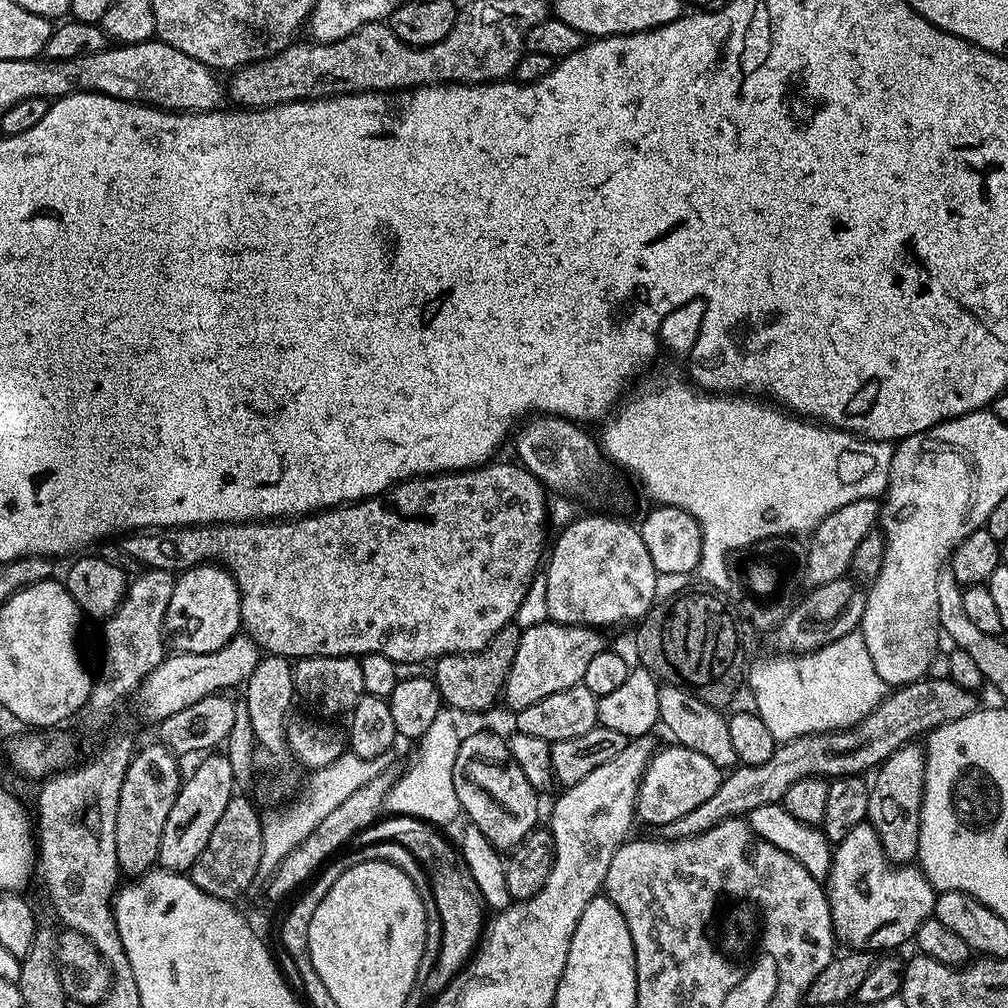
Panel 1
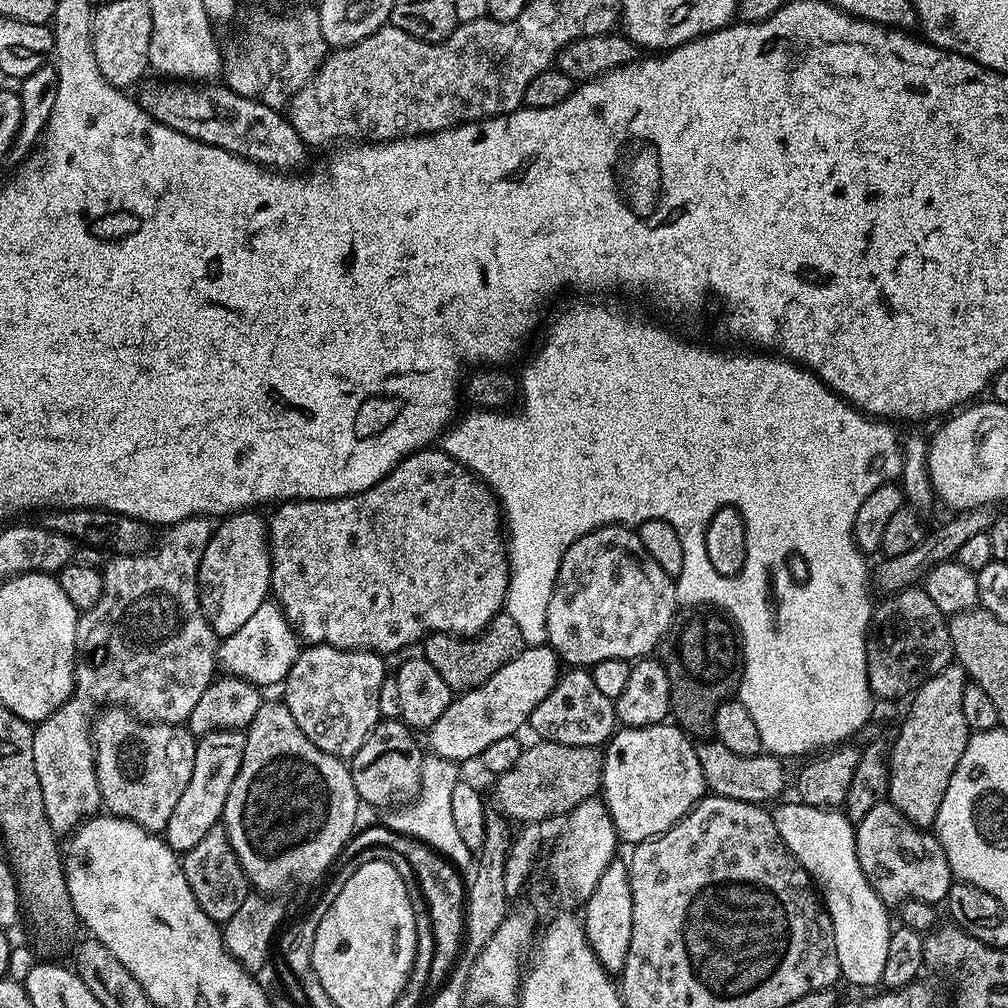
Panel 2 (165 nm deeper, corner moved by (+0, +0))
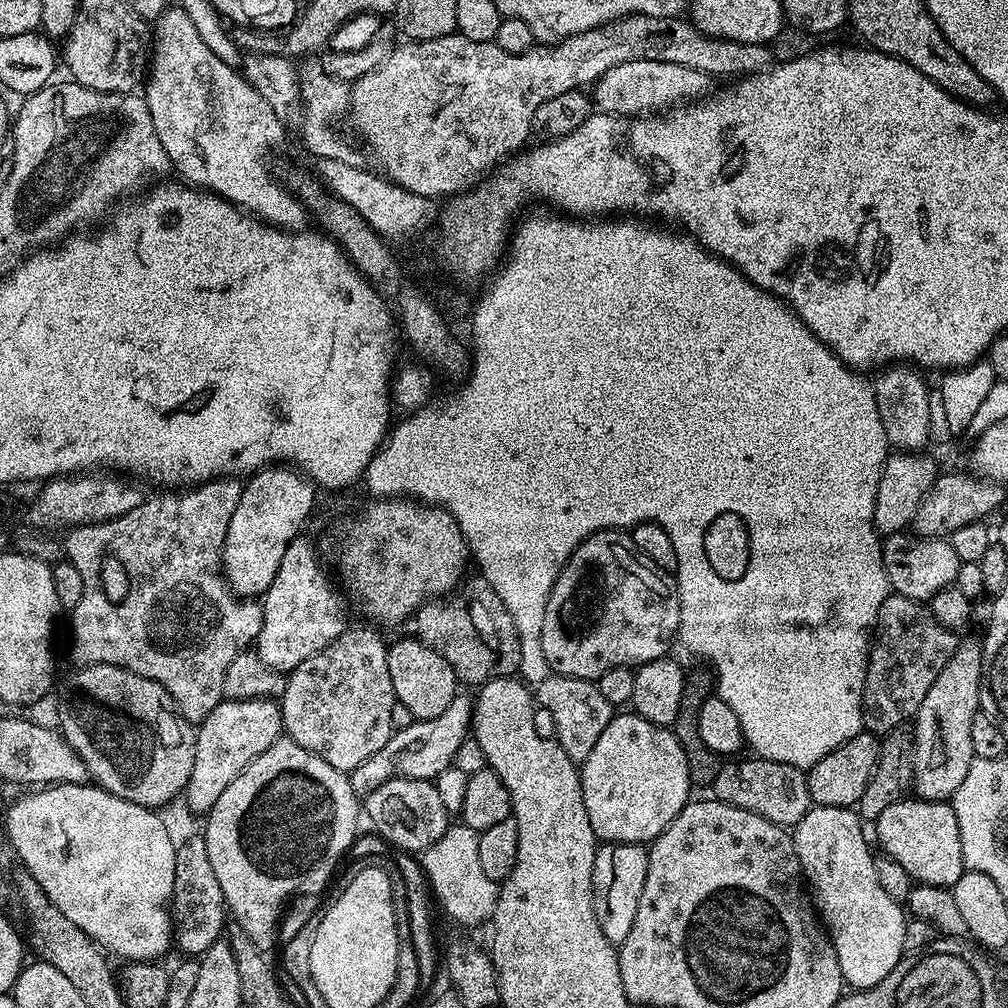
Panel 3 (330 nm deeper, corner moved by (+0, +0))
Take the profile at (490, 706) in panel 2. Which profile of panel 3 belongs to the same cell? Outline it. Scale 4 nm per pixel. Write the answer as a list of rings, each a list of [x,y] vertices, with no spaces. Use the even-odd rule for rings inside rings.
[[[457,694],[438,714],[438,718],[429,720],[415,719],[410,726],[405,729],[393,731],[392,737],[388,739],[388,744],[378,750],[378,754],[370,754],[362,766],[358,766],[352,771],[353,790],[357,794],[367,794],[374,791],[382,782],[393,780],[396,776],[409,776],[412,780],[435,781],[436,776],[453,765],[455,754],[462,742],[470,736],[472,726],[472,706],[473,701],[464,697],[464,694]]]

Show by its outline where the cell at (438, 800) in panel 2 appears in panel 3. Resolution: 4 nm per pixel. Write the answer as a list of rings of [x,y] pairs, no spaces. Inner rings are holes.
[[[463,822],[453,823],[440,838],[419,857],[428,876],[428,887],[432,890],[439,911],[460,924],[484,924],[492,919],[498,894],[497,881],[490,879],[482,870],[478,859],[478,834]]]

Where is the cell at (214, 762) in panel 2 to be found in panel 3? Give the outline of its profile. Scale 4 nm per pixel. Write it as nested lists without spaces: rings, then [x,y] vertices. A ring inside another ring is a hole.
[[[272,698],[257,700],[221,700],[218,706],[196,728],[194,770],[190,770],[190,782],[185,786],[182,800],[192,812],[207,814],[218,802],[222,790],[242,775],[248,763],[282,734],[280,705]]]

